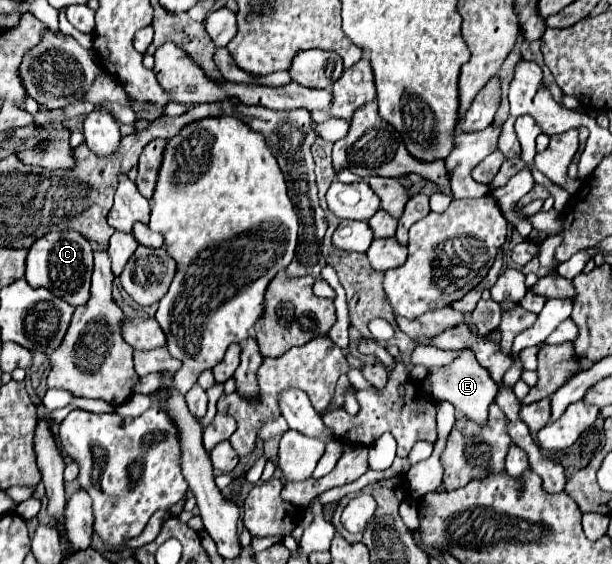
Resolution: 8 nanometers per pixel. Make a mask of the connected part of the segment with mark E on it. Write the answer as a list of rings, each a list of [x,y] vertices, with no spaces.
[[[462,352],[454,362],[436,368],[430,374],[430,384],[432,384],[432,396],[440,402],[446,400],[450,404],[454,404],[456,412],[464,414],[466,418],[478,422],[478,424],[486,424],[486,414],[490,408],[490,402],[494,402],[498,386],[494,386],[494,380],[490,378],[490,374],[478,364],[478,360],[474,358],[474,352]]]

